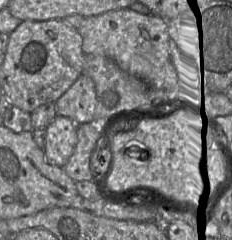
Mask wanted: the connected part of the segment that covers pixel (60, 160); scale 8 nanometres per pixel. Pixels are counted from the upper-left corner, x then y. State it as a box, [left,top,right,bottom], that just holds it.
[44,115,77,167]

